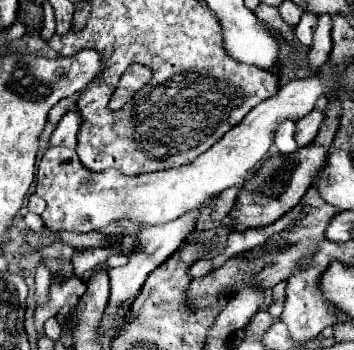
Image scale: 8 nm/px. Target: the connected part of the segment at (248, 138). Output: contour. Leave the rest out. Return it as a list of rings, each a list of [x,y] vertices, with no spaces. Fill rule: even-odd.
[[[318,75],[290,81],[288,85],[280,87],[274,97],[256,105],[216,145],[196,157],[196,161],[176,169],[142,173],[136,177],[126,177],[116,169],[102,173],[88,171],[80,163],[76,151],[68,147],[50,147],[36,171],[36,193],[46,201],[46,209],[42,213],[46,229],[54,233],[88,233],[122,219],[148,225],[164,225],[174,221],[180,215],[198,209],[212,195],[218,195],[224,189],[246,181],[254,165],[270,149],[276,127],[284,119],[302,119],[314,109],[318,97],[328,93],[334,93],[334,89],[328,89],[326,81]]]

